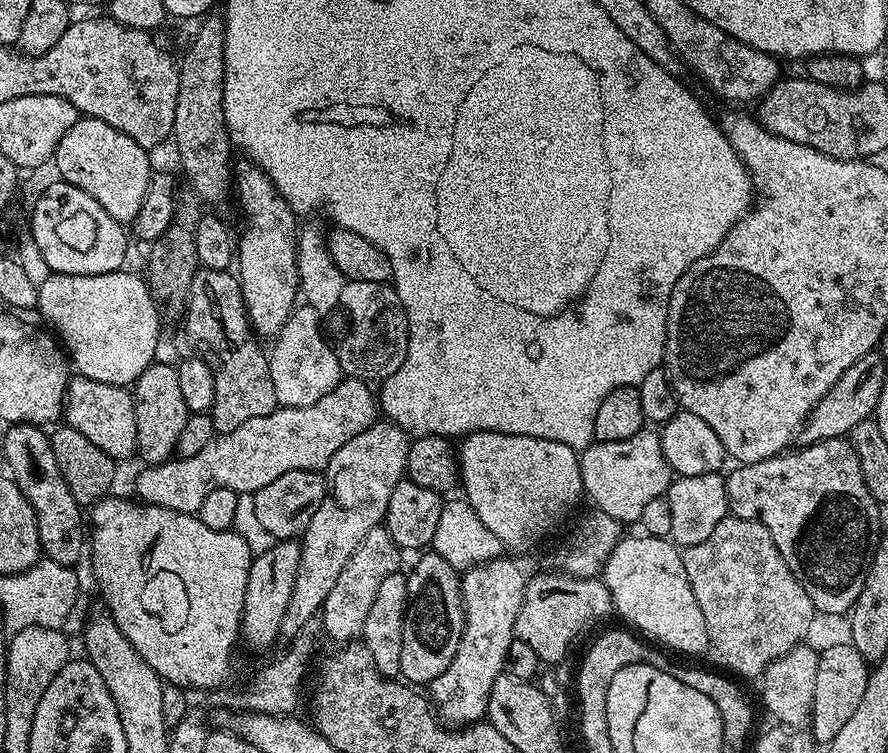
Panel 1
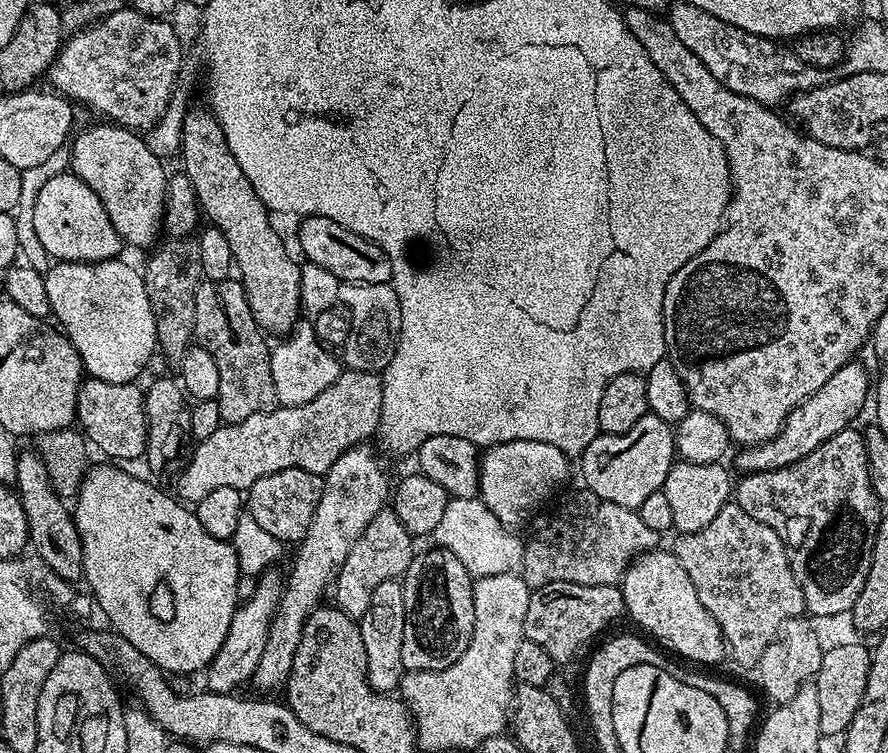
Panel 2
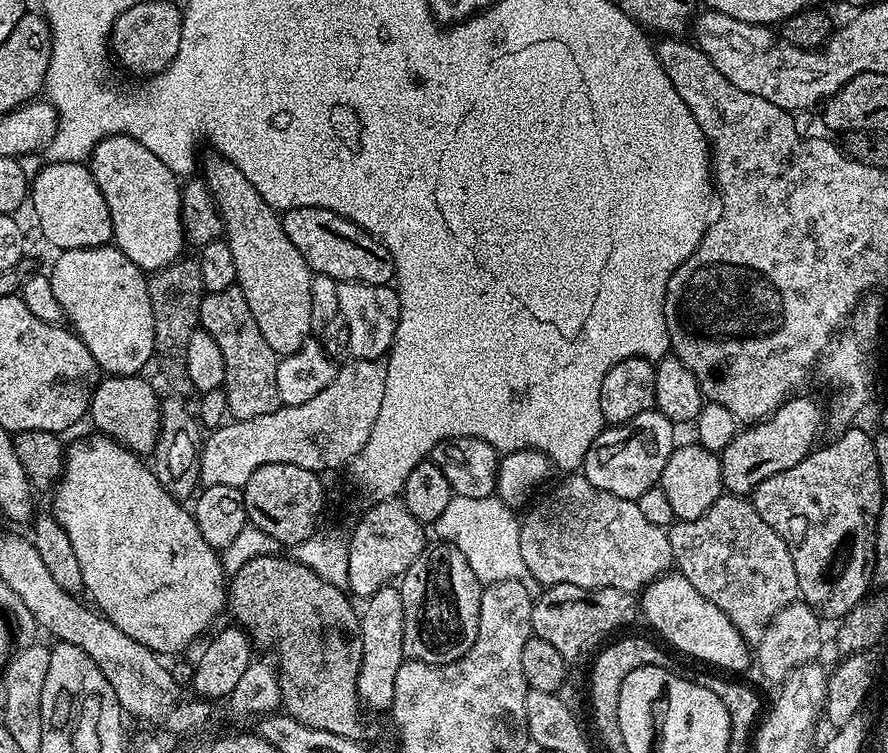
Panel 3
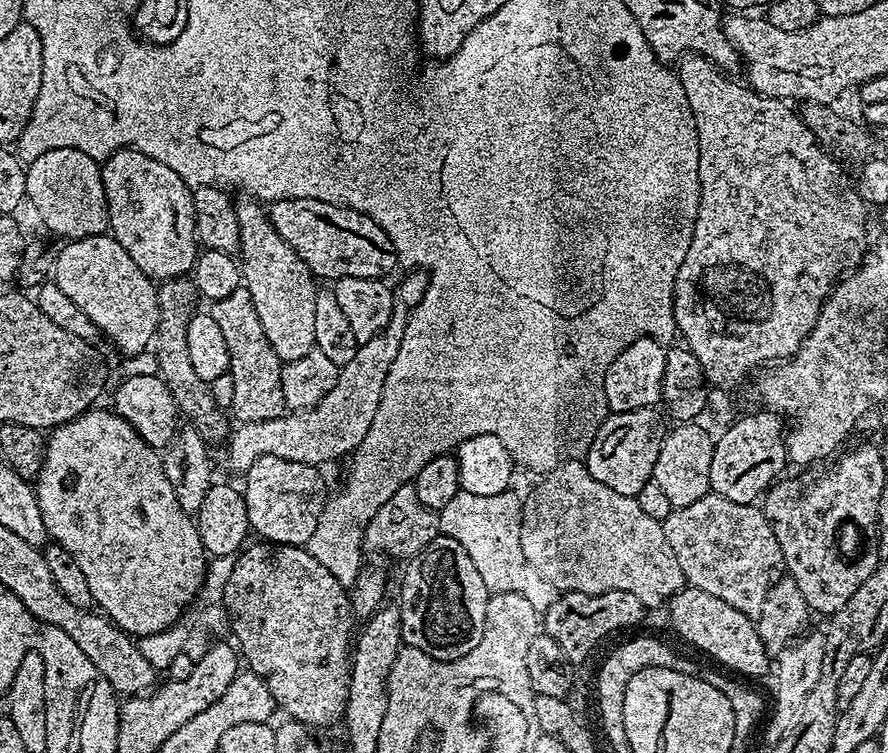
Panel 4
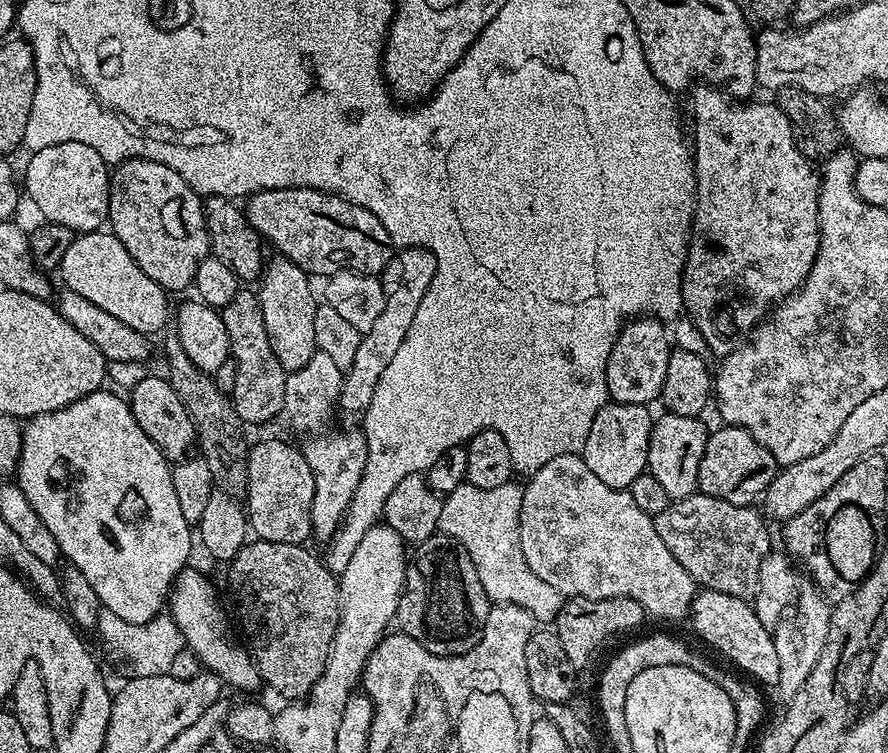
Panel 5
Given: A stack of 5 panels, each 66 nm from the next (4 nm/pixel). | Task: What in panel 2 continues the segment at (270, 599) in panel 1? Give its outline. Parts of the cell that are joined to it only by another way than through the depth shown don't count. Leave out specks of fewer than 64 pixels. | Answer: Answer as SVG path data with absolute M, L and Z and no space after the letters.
M267 570L256 576L254 583L256 589L249 596L247 593L246 599L237 607L230 630L226 630L226 642L222 642L218 654L214 654L212 663L206 669L207 691L235 693L239 689L236 687L244 683L247 685L254 670L258 670L258 661L262 659L262 650L266 650L266 638L280 605L280 593L286 580L276 570Z

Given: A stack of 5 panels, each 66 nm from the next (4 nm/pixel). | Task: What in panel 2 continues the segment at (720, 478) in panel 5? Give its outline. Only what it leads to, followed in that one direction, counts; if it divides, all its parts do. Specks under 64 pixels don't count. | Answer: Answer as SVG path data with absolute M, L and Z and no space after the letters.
M849 362L841 366L821 388L814 390L810 398L803 400L786 418L782 430L774 438L761 444L750 444L739 449L740 457L736 464L741 473L769 472L790 466L810 450L818 450L826 438L834 438L844 428L853 423L852 419L864 408L864 403L870 400L870 380L868 372L857 362Z

